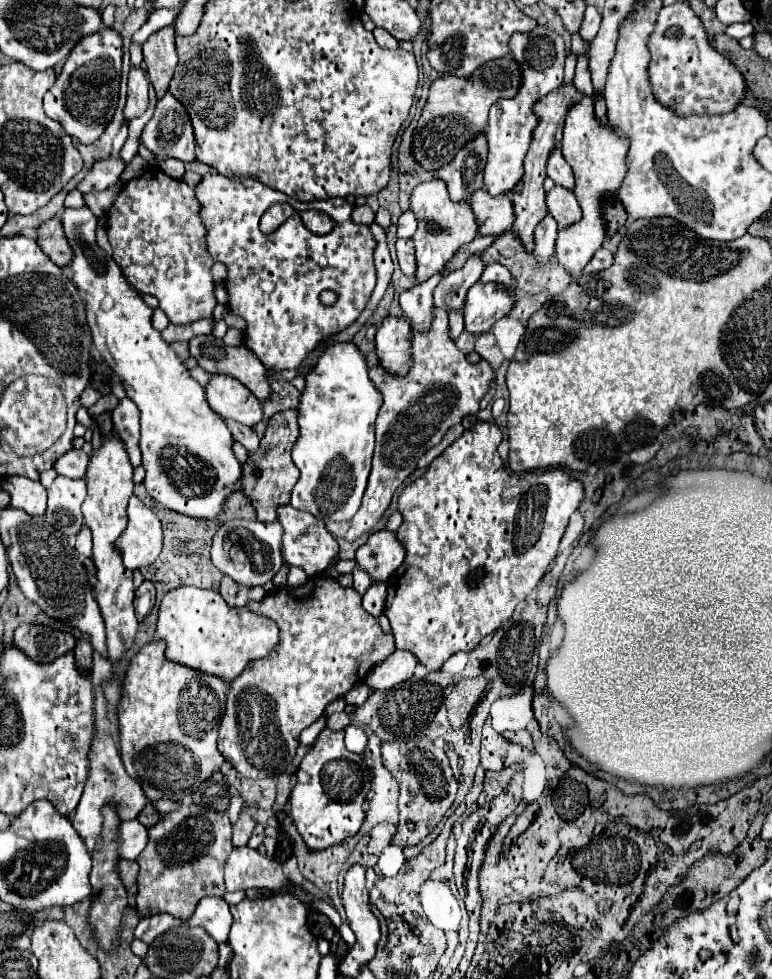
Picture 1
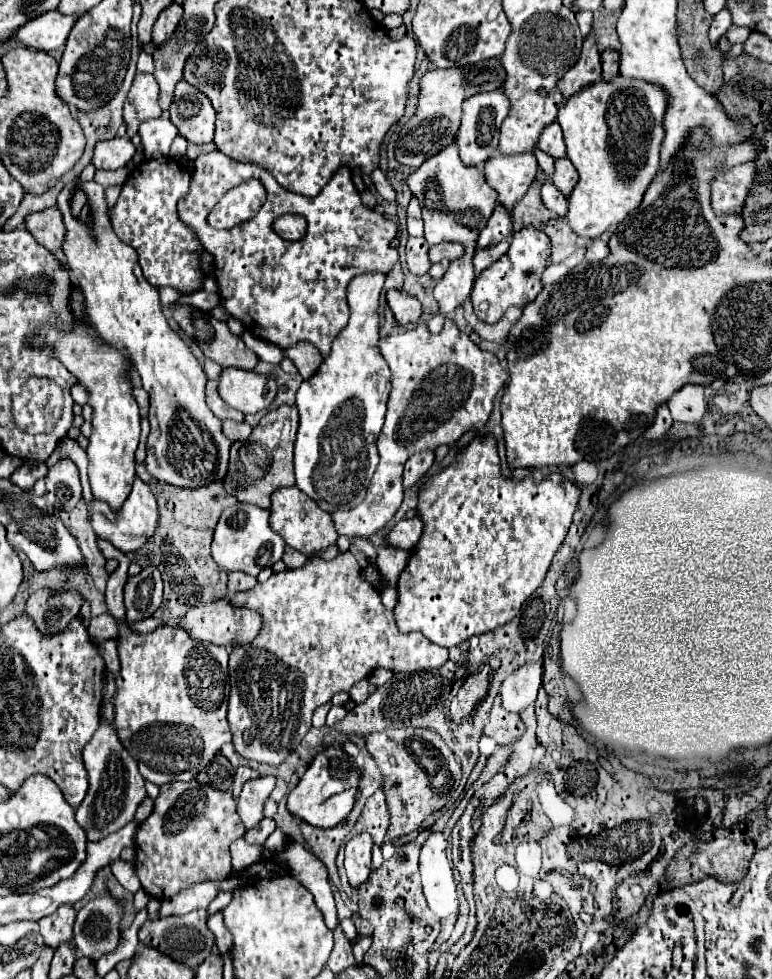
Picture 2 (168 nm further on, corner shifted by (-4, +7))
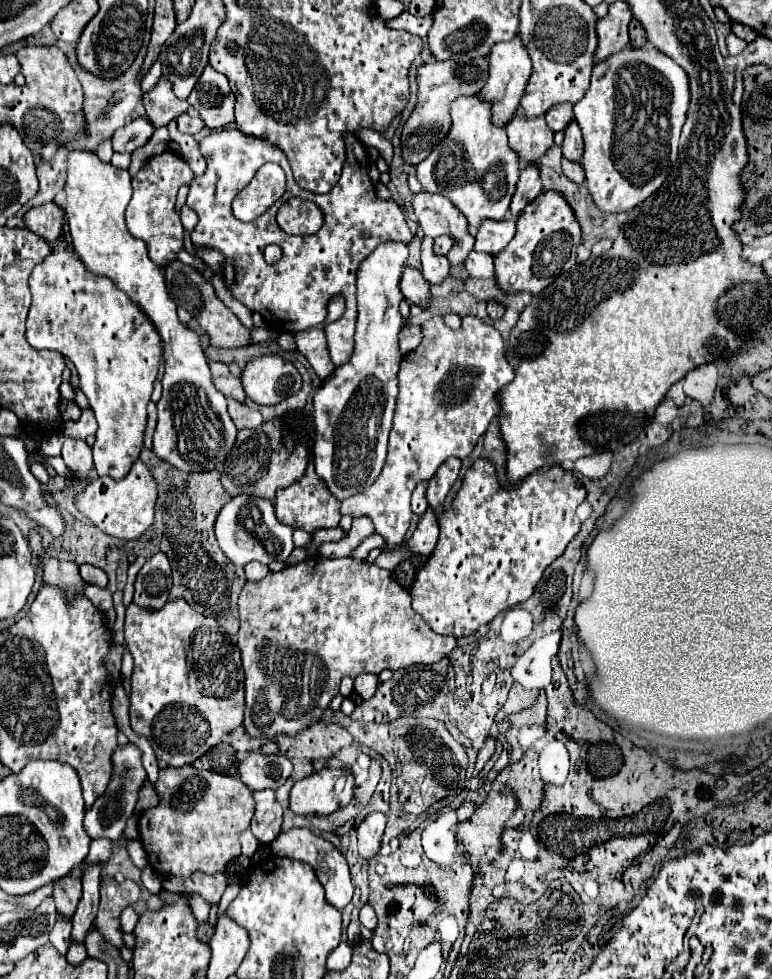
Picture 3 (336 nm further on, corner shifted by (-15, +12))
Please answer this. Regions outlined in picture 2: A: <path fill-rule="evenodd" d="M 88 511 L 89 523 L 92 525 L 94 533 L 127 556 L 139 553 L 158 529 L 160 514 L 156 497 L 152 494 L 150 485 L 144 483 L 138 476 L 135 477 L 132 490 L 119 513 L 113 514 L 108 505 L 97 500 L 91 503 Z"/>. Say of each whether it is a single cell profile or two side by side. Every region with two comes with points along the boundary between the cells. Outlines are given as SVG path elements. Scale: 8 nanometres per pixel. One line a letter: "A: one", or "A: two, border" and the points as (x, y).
A: one

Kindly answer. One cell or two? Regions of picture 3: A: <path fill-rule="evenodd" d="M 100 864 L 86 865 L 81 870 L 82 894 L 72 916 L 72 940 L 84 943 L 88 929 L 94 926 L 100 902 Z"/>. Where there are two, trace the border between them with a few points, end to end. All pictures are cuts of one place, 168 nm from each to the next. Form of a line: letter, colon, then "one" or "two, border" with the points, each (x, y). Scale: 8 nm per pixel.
A: one

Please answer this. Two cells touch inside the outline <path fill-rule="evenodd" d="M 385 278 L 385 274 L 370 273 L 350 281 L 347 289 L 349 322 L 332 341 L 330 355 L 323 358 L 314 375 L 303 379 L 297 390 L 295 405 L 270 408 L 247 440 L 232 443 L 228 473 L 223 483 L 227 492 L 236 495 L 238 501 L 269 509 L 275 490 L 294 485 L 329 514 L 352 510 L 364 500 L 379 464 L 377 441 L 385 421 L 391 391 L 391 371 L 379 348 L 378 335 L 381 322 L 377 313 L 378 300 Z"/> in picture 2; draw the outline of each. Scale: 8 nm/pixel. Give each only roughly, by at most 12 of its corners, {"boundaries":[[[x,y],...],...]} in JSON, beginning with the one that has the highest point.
{"boundaries":[[[385,274],[295,397],[295,486],[329,514],[364,500],[391,391]],[[295,405],[265,412],[233,442],[223,483],[238,501],[271,508],[295,485]]]}

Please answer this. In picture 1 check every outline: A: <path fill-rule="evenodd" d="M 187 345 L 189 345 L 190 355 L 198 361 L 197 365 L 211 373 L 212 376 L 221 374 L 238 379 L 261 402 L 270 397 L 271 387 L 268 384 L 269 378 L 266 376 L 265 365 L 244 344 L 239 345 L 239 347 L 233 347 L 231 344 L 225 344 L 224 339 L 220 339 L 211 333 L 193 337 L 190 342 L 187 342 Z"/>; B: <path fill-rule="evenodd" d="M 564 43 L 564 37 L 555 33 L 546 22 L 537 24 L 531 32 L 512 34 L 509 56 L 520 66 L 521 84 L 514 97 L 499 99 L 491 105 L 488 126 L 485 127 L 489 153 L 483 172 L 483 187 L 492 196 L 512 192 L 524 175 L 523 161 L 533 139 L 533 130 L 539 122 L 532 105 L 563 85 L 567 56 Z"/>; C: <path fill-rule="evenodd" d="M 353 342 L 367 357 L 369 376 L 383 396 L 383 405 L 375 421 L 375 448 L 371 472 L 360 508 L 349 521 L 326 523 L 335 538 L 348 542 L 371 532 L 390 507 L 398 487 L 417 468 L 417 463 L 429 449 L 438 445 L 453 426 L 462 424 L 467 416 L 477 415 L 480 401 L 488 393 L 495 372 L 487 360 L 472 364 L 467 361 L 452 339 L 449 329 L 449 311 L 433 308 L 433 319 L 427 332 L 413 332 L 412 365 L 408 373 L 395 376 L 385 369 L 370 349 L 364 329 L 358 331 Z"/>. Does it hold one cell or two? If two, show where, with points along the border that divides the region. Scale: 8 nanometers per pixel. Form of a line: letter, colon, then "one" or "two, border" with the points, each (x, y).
A: one
B: one
C: one

